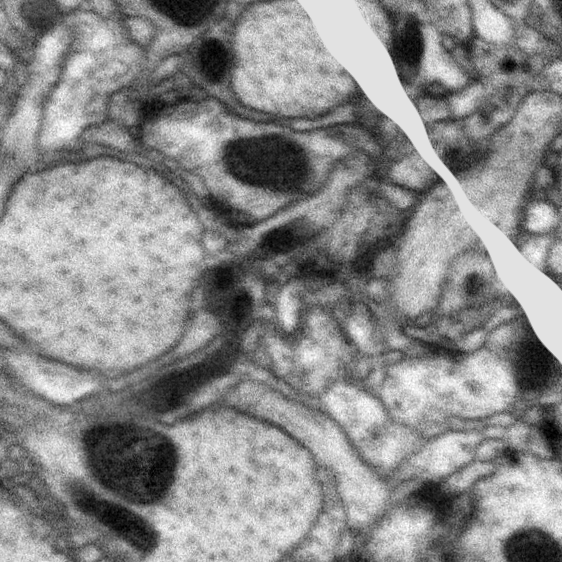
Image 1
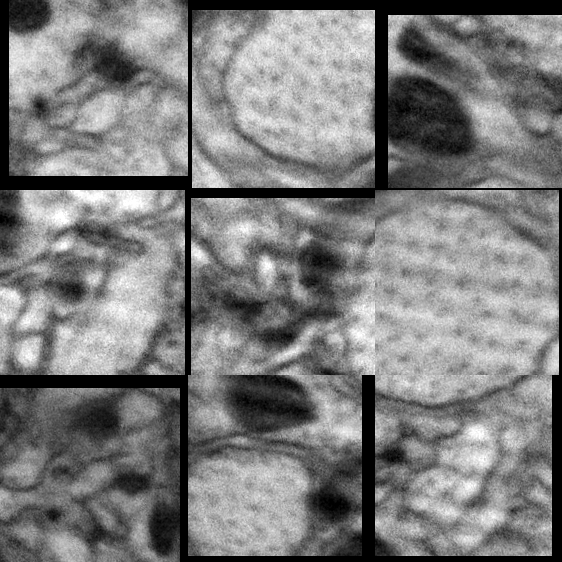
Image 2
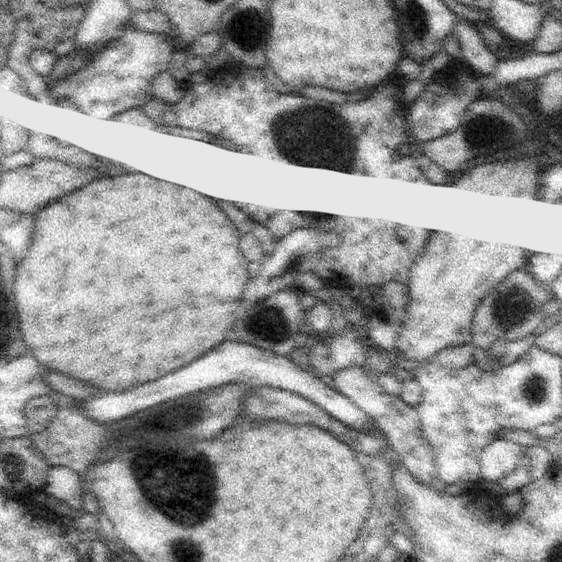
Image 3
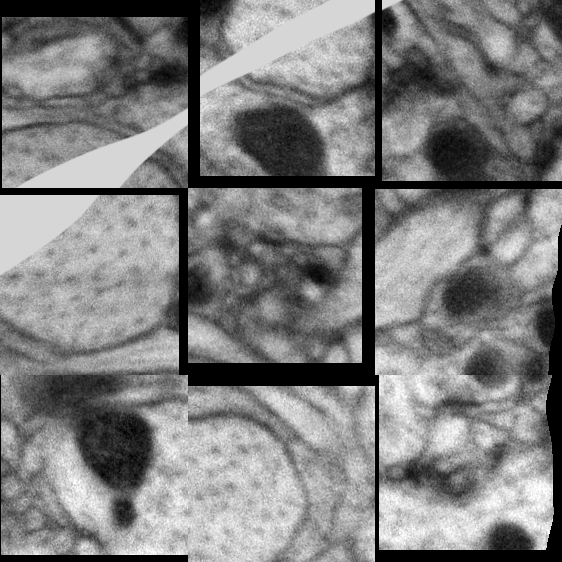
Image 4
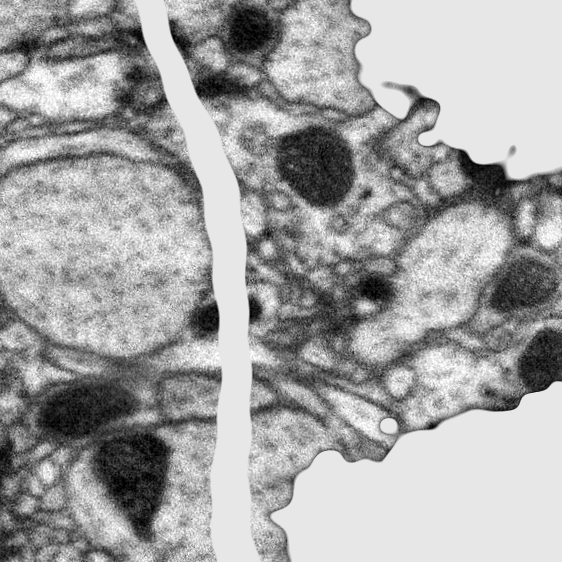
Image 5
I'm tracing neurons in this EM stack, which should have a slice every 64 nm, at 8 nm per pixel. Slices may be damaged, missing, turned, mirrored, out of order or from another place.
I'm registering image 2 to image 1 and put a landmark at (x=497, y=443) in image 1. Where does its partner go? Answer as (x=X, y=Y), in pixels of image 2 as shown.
(x=54, y=123)

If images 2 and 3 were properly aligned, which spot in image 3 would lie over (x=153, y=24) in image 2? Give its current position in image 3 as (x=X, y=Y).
(x=442, y=538)

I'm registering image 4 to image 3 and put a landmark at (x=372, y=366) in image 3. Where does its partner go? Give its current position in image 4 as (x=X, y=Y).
(x=300, y=327)

